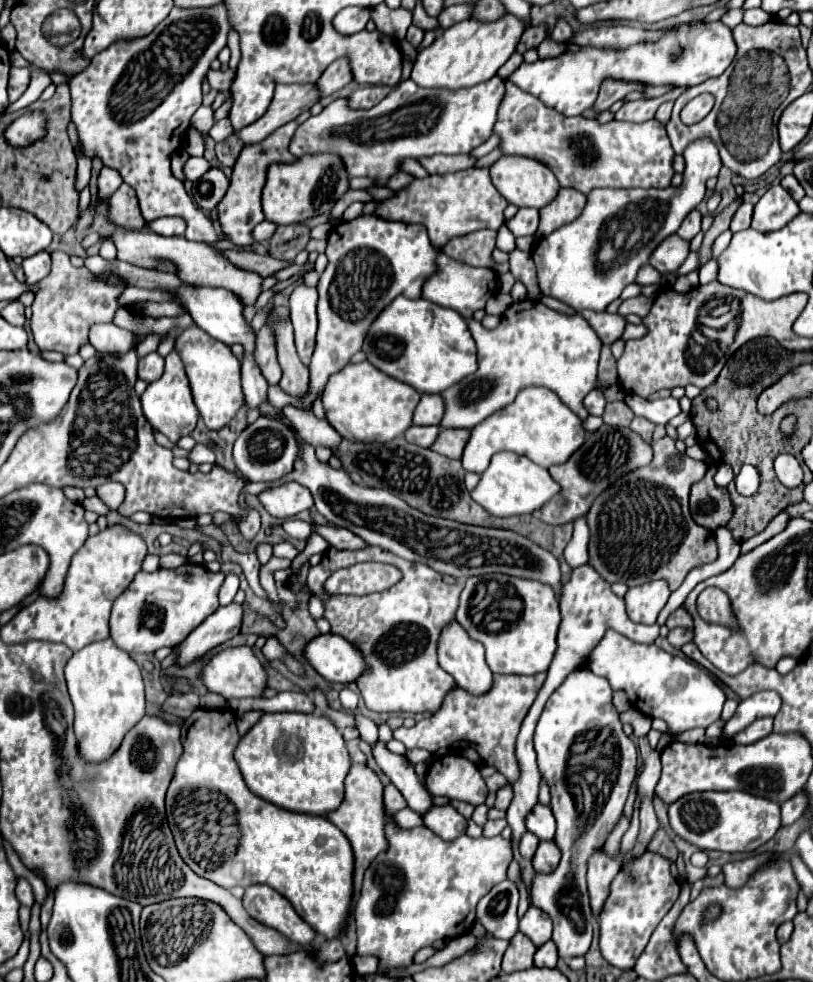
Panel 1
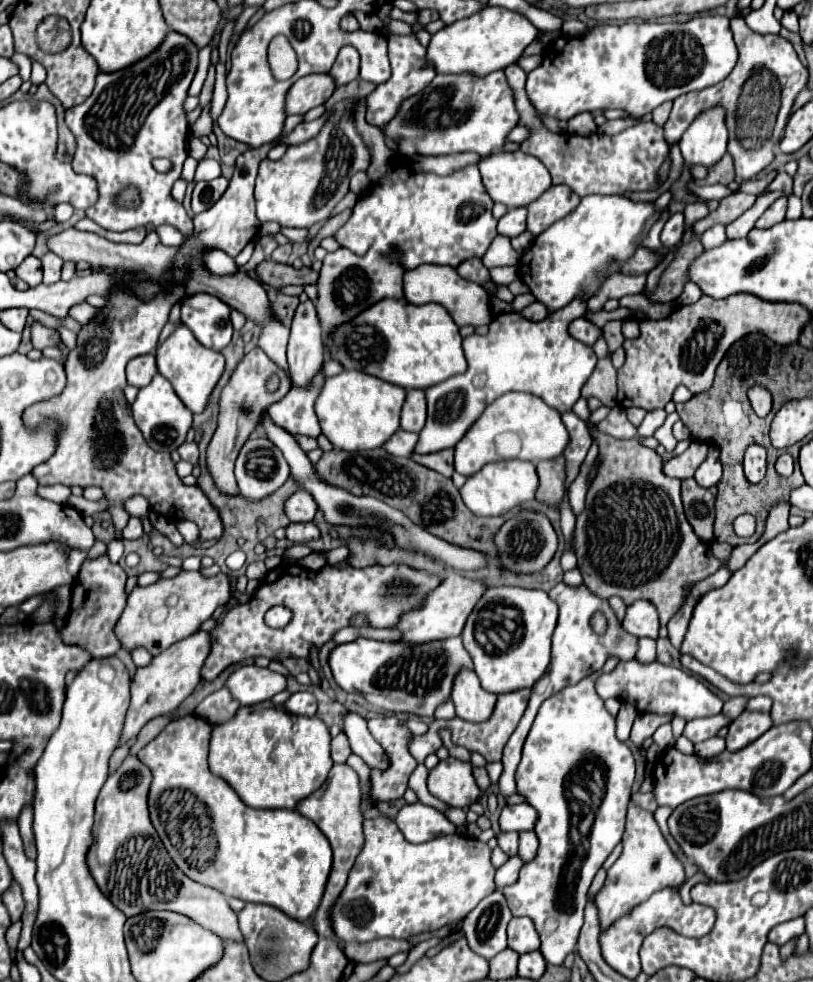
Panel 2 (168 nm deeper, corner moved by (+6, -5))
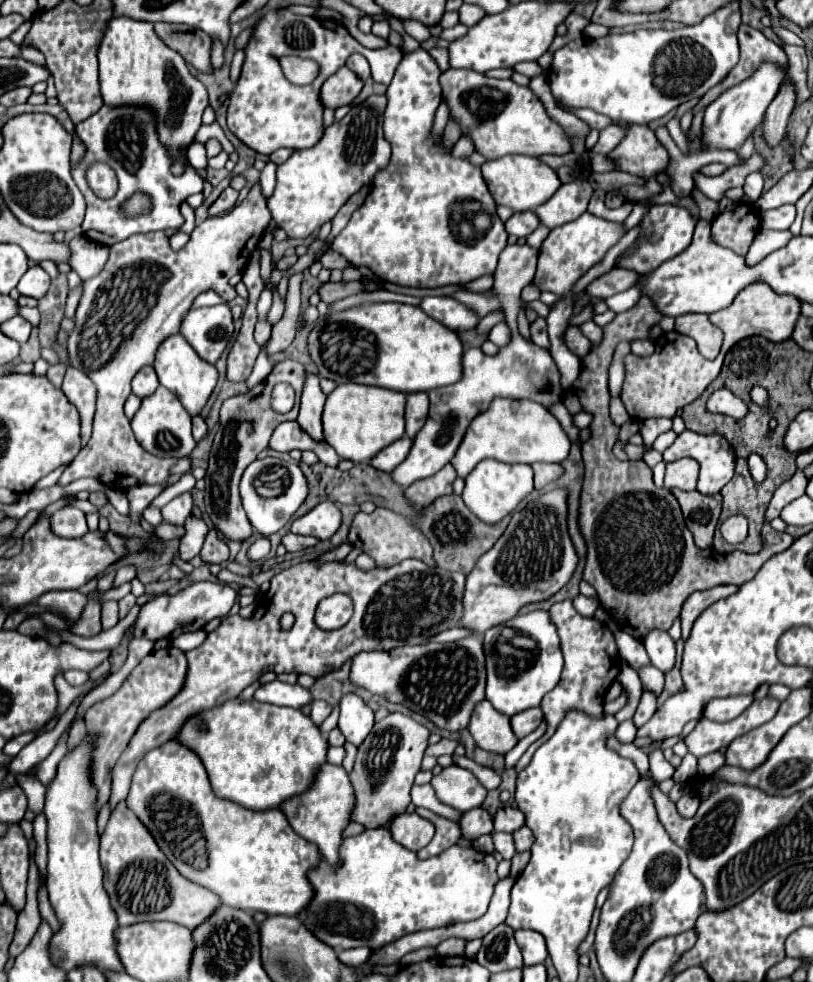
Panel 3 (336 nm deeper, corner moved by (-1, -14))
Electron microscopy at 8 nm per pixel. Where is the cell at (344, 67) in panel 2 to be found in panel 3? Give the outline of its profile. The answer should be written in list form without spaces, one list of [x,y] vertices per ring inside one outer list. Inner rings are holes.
[[[353,54],[353,56],[349,56],[347,66],[349,66],[353,72],[357,72],[357,76],[359,76],[361,80],[367,80],[367,78],[371,76],[369,62],[367,62],[367,60],[365,60],[365,56],[361,56],[361,54]]]

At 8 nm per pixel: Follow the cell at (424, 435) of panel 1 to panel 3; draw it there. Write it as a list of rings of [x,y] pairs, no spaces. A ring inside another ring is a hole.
[[[403,436],[397,442],[393,442],[391,446],[387,446],[385,450],[381,450],[377,456],[373,456],[373,460],[369,464],[373,464],[373,468],[377,468],[377,470],[393,472],[393,468],[397,468],[409,454],[411,444],[413,444],[413,440]]]

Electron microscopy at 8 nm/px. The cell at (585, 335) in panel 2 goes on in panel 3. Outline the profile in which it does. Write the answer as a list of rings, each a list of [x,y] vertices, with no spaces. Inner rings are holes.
[[[569,326],[565,330],[565,344],[579,358],[581,356],[587,356],[587,352],[591,350],[591,342],[581,334],[581,330],[577,326]]]

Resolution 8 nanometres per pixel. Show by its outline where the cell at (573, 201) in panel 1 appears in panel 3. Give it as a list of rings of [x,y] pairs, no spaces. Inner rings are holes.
[[[573,180],[573,182],[561,184],[559,190],[535,210],[535,214],[547,228],[553,230],[565,222],[577,220],[587,210],[591,194],[593,194],[593,188],[589,182]]]

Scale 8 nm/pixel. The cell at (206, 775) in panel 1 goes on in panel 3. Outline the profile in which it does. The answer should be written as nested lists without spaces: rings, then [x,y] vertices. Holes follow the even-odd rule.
[[[169,740],[153,748],[137,764],[125,802],[149,828],[179,874],[213,890],[223,904],[295,916],[313,898],[307,870],[319,864],[319,848],[301,840],[277,808],[259,812],[217,798],[199,756],[187,746]]]

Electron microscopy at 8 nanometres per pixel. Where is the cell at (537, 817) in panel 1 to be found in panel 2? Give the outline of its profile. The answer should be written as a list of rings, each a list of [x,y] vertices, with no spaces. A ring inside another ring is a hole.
[[[528,803],[506,805],[502,809],[502,815],[500,815],[500,827],[502,827],[502,831],[516,831],[516,833],[532,831],[536,821],[538,821],[536,811]]]

